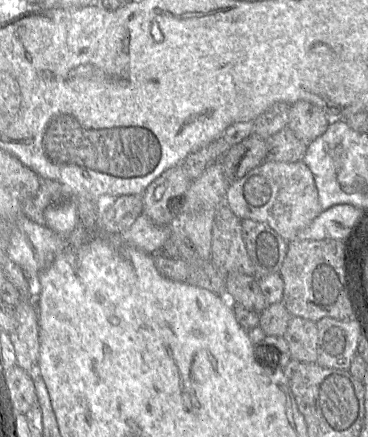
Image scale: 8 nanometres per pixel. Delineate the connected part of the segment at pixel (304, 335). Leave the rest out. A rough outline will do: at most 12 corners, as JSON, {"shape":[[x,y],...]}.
{"shape":[[292,316],[283,337],[292,359],[316,362],[316,322]]}

